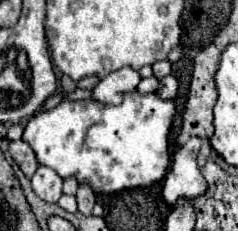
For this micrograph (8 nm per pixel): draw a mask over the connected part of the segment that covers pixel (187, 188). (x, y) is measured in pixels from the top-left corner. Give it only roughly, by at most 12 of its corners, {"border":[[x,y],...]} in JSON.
{"border":[[184,144],[172,158],[162,196],[174,206],[196,198],[208,182],[198,168],[200,144]]}

